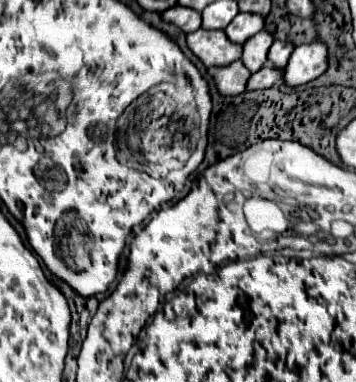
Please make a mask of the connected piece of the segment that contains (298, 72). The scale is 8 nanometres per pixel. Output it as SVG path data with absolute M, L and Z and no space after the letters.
M324 41L306 43L294 49L286 69L284 83L296 87L314 81L328 69L328 47Z

